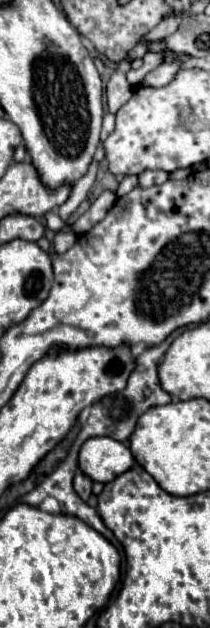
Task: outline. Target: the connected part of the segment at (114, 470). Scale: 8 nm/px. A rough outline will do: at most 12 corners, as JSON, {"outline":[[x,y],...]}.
{"outline":[[113,437],[81,445],[79,469],[109,483],[133,467],[131,451]]}

